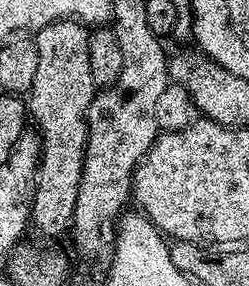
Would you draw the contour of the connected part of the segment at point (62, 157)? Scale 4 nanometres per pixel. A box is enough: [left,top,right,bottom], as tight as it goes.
[28,20,96,236]

